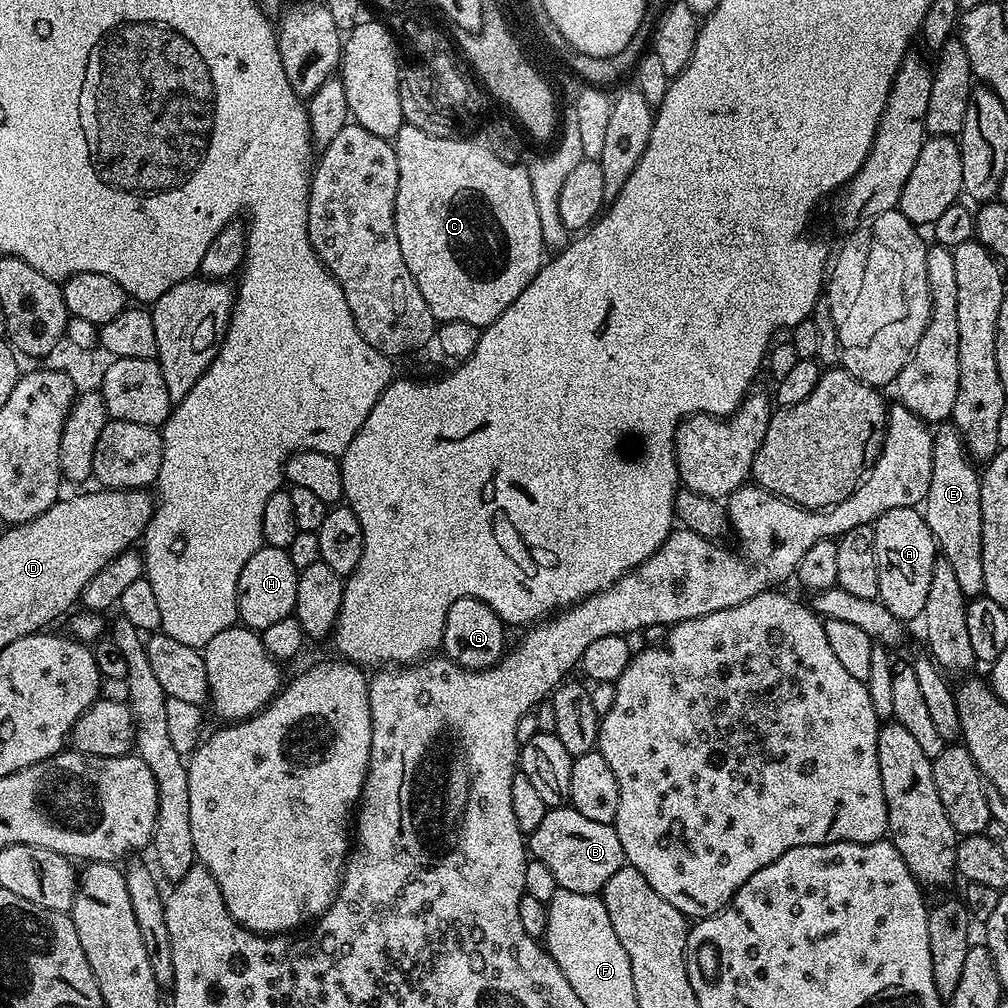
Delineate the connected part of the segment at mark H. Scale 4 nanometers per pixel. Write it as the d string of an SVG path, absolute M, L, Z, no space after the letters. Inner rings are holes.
M261 546L250 558L250 562L242 566L242 574L238 574L236 610L239 623L253 630L274 626L274 622L282 622L282 618L295 613L297 594L298 569L294 562L290 562L287 551L283 548Z

